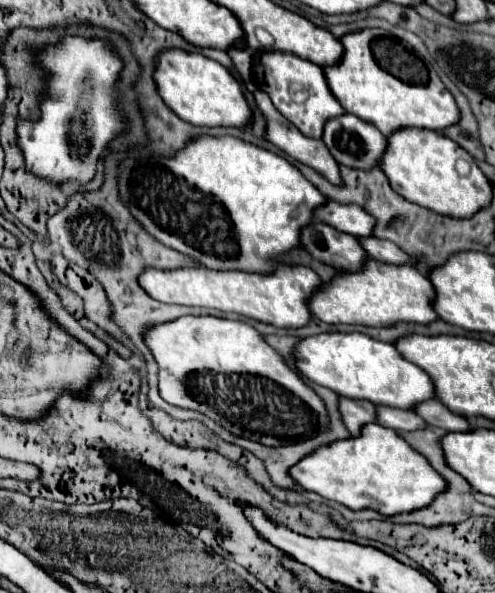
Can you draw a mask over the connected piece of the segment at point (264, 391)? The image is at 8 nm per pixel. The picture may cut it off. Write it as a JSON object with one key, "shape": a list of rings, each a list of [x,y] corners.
{"shape":[[[180,317],[168,325],[158,325],[146,333],[146,345],[152,349],[158,363],[160,397],[176,407],[186,407],[204,413],[234,435],[278,447],[312,439],[328,431],[328,411],[316,391],[290,369],[284,359],[264,341],[252,325],[218,317]]]}

